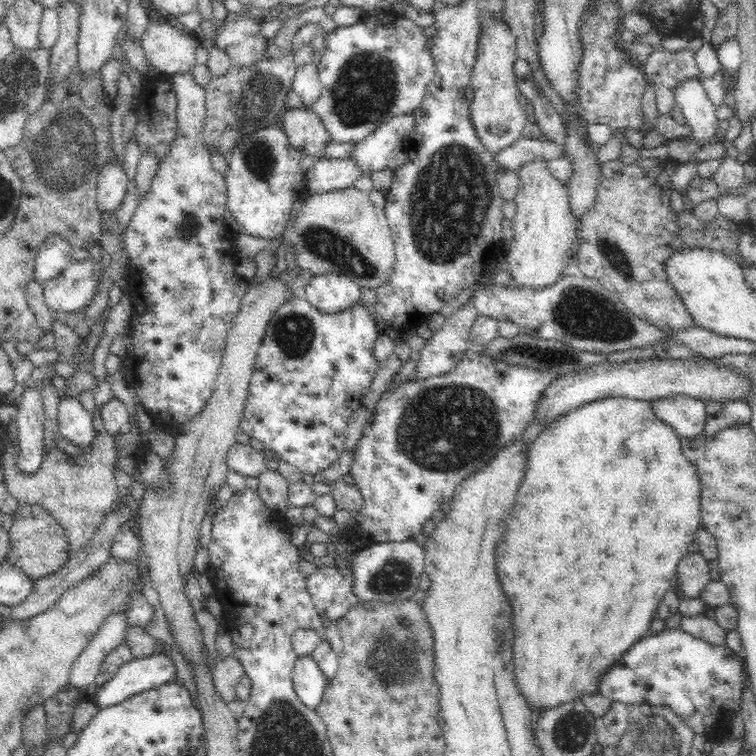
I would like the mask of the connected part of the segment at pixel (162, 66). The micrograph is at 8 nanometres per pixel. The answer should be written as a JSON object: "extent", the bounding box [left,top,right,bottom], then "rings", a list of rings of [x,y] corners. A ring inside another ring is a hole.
{"extent":[142,14,203,75],"rings":[[[152,14],[153,19],[148,23],[146,32],[142,35],[142,46],[149,62],[157,72],[165,75],[179,75],[188,72],[196,65],[196,49],[203,44],[196,33],[185,32],[178,29],[170,20]]]}

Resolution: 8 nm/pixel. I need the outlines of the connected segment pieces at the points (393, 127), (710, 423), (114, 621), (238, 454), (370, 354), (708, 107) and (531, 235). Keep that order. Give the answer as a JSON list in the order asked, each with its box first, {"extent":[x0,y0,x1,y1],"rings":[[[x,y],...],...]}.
[{"extent":[350,114,414,173],"rings":[[[412,114],[394,116],[394,119],[376,128],[366,139],[359,140],[350,157],[357,160],[363,173],[384,170],[390,153],[402,146],[404,138],[409,136],[414,126]]]},{"extent":[703,399,751,439],"rings":[[[740,399],[726,402],[707,402],[706,422],[703,438],[713,439],[718,431],[730,428],[734,424],[751,422],[750,407]]]},{"extent":[68,608,128,693],"rings":[[[127,608],[116,610],[104,618],[100,630],[96,632],[88,646],[78,655],[74,666],[71,668],[68,682],[70,686],[80,693],[93,690],[102,661],[109,652],[112,652],[113,648],[125,642],[128,627]]]},{"extent":[228,444,270,478],"rings":[[[233,444],[228,450],[228,467],[246,478],[258,476],[268,470],[270,460],[265,458],[263,452],[256,452],[249,444]]]},{"extent":[238,295,379,475],"rings":[[[304,295],[286,301],[270,318],[253,361],[238,432],[260,440],[278,460],[293,465],[303,474],[315,475],[329,468],[343,454],[348,420],[354,410],[363,407],[361,400],[369,392],[378,370],[379,361],[374,357],[374,346],[379,334],[370,307],[362,301],[350,307],[348,312],[340,312],[336,316],[318,312]]]},{"extent":[672,78,718,144],"rings":[[[688,78],[672,88],[677,108],[680,108],[686,123],[692,128],[690,138],[700,144],[715,142],[718,139],[718,118],[715,106],[708,99],[706,91],[697,78]]]},{"extent":[507,158,576,288],"rings":[[[534,158],[526,162],[517,170],[518,173],[518,192],[513,200],[517,206],[516,214],[510,221],[513,231],[513,241],[507,252],[507,262],[509,266],[509,276],[511,285],[526,288],[542,288],[554,284],[558,278],[569,272],[575,271],[573,266],[572,242],[576,236],[576,223],[570,213],[568,204],[568,193],[564,183],[552,176],[548,168],[548,160],[545,158]]]}]

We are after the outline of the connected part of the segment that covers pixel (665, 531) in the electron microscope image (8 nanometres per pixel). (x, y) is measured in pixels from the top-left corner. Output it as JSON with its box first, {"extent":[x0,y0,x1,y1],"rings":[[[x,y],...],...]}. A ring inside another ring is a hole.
{"extent":[495,397,701,711],"rings":[[[612,397],[583,404],[552,421],[531,444],[526,454],[524,476],[520,480],[516,500],[508,513],[505,531],[498,541],[495,555],[498,578],[516,612],[516,682],[528,704],[532,704],[536,711],[540,708],[556,708],[568,700],[578,700],[584,694],[597,692],[598,680],[604,672],[608,672],[608,667],[620,660],[620,656],[643,635],[648,635],[656,608],[673,587],[677,564],[689,553],[688,544],[694,541],[694,533],[701,526],[701,484],[697,468],[684,455],[678,433],[655,415],[650,401]],[[564,578],[586,578],[586,582],[556,582]]]}

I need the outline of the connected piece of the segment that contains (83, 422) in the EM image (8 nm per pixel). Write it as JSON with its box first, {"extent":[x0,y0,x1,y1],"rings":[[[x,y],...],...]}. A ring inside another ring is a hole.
{"extent":[58,396,94,447],"rings":[[[64,396],[58,404],[59,434],[77,446],[87,447],[94,438],[94,413],[80,403],[80,396]]]}

